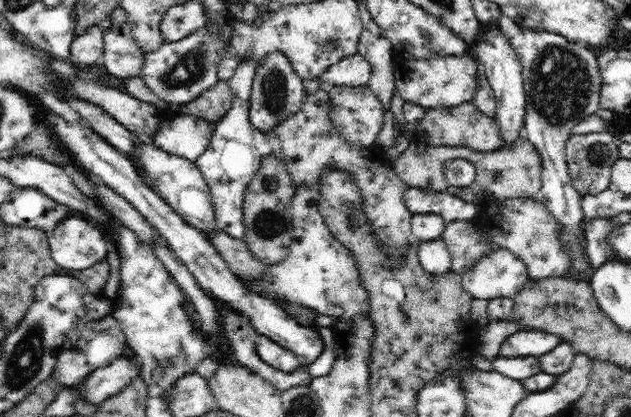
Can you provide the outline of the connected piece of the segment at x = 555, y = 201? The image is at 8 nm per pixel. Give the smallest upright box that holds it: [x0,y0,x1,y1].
[509,28,601,284]

